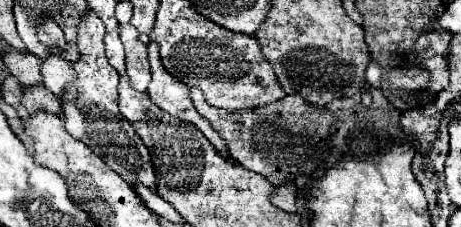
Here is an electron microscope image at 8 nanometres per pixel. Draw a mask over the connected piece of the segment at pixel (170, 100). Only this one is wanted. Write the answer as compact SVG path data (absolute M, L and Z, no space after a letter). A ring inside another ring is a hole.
M149 40L149 64L151 64L151 74L153 74L151 84L147 88L149 98L161 110L169 112L171 116L175 116L183 122L195 124L221 156L225 156L231 164L237 164L237 160L233 160L229 156L229 148L225 148L225 142L221 140L221 136L217 136L217 130L205 118L201 118L201 114L193 108L191 96L189 96L189 86L183 84L181 80L177 80L173 74L165 72L165 66L161 64L161 56L159 56L159 48L157 48L155 40Z

